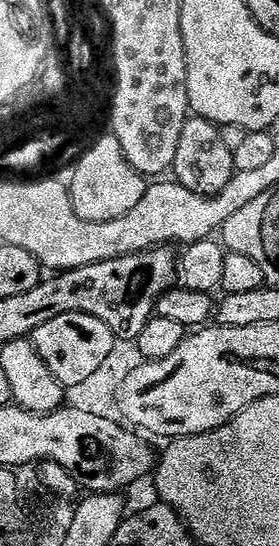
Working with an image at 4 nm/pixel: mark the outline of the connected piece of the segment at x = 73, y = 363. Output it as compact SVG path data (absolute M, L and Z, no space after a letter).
M61 314L61 318L53 318L53 322L45 322L33 333L35 349L45 358L45 362L56 378L63 383L64 389L77 386L85 378L92 377L104 365L105 358L113 350L117 338L109 330L101 318L93 314Z

